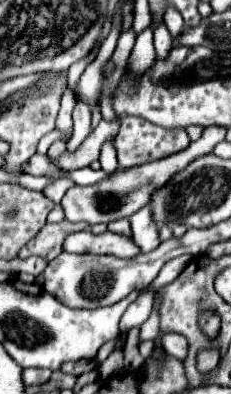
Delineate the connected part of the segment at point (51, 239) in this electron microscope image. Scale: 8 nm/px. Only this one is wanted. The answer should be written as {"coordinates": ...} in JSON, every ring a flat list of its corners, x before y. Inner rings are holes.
{"coordinates":[[60,221,60,223,46,223,40,233,30,239,26,243,26,247,20,251,20,257,30,257,30,255,38,255,42,257,44,261,52,261,56,259,64,249,64,239,70,235,70,233,76,233,76,231,82,231,82,229,88,229,88,223,68,223,68,221]]}

